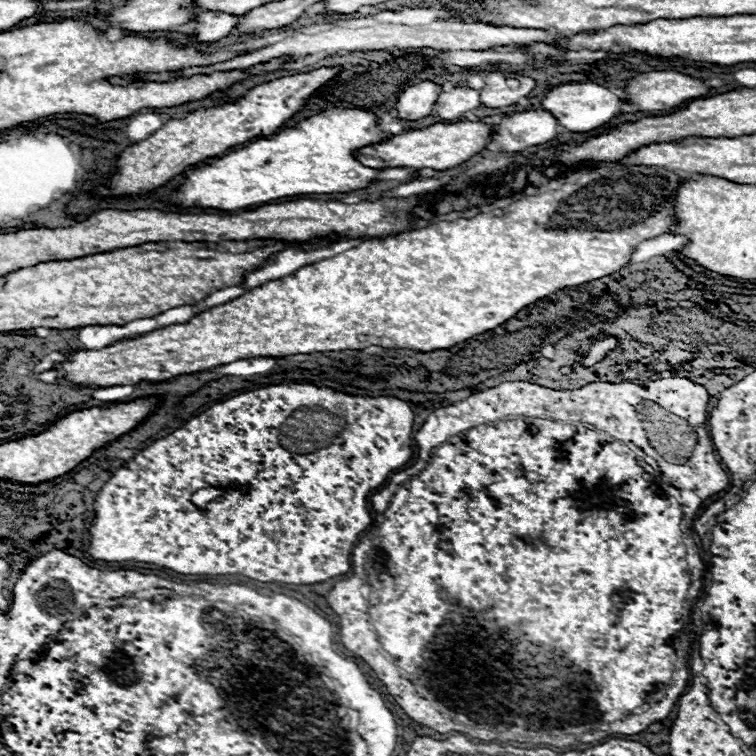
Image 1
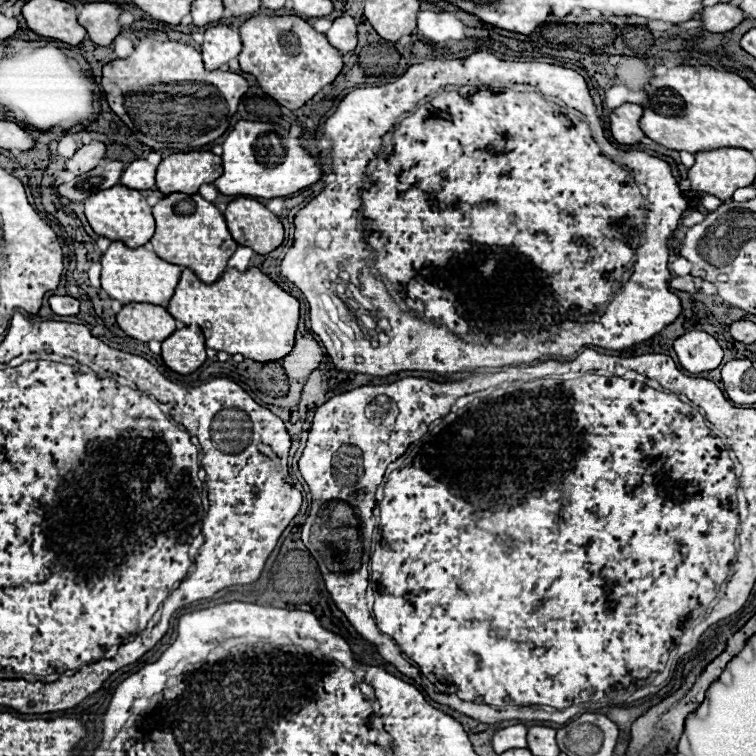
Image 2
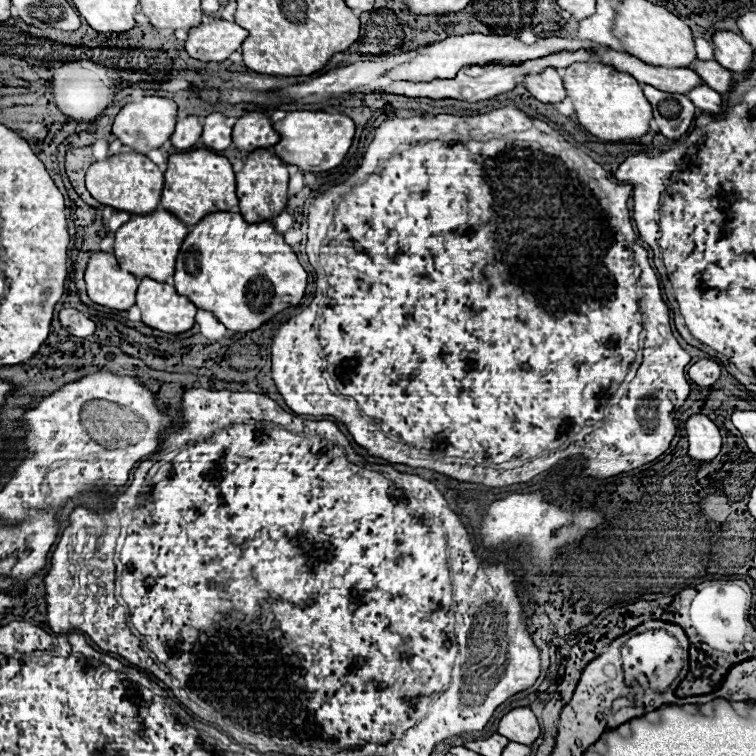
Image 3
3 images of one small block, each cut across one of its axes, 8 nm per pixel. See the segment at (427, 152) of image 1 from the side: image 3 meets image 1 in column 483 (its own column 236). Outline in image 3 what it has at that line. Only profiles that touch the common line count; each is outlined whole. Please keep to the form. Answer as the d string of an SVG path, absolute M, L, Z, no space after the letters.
M248 112L232 128L232 142L236 150L252 152L258 148L270 148L278 142L278 132L274 132L272 122L262 112Z

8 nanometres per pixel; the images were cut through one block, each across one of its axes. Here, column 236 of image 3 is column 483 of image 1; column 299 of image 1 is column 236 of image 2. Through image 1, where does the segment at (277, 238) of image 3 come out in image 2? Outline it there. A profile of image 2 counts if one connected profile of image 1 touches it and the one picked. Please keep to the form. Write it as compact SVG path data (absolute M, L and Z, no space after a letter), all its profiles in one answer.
M228 268L214 284L204 284L194 272L184 270L168 312L182 324L198 324L204 330L206 346L216 352L242 354L256 362L272 362L290 354L300 318L298 300L276 286L258 268L238 272Z

